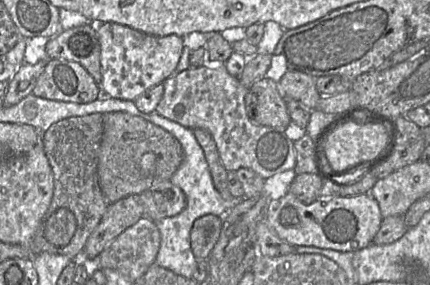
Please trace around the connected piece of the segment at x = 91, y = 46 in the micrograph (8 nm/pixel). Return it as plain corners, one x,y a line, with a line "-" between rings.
89,23
62,31
46,44
47,58
77,62
99,84
102,75
97,29
94,23

